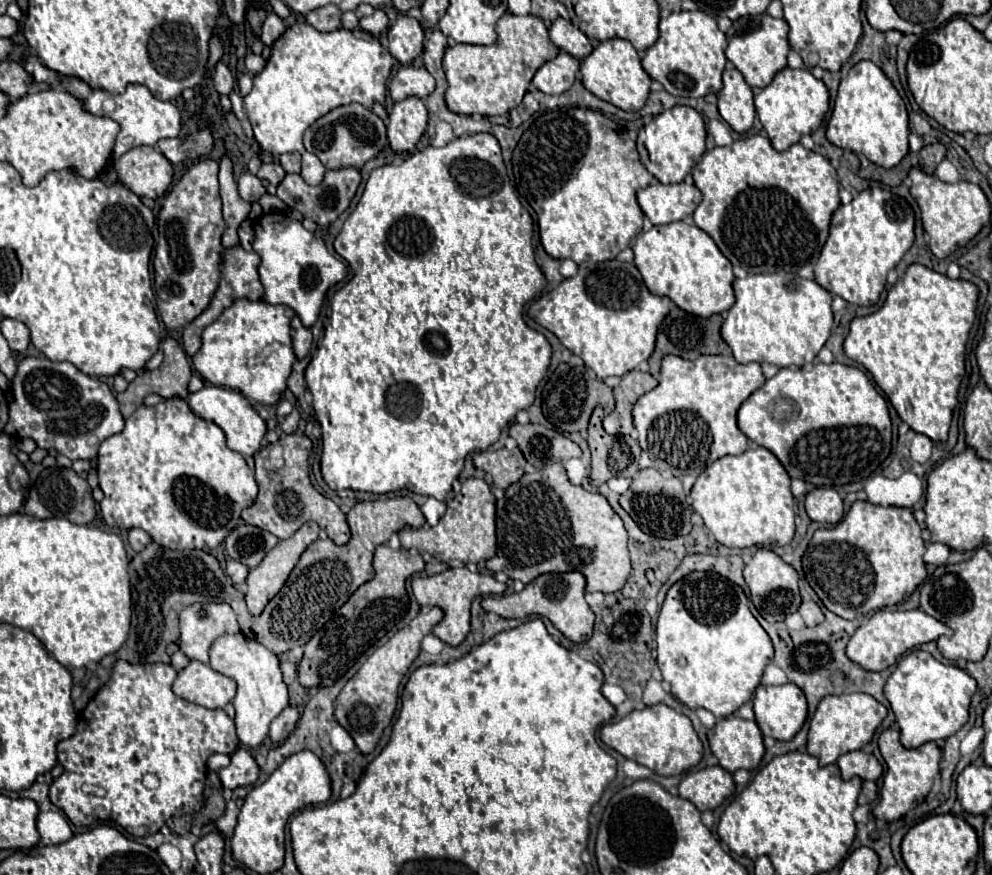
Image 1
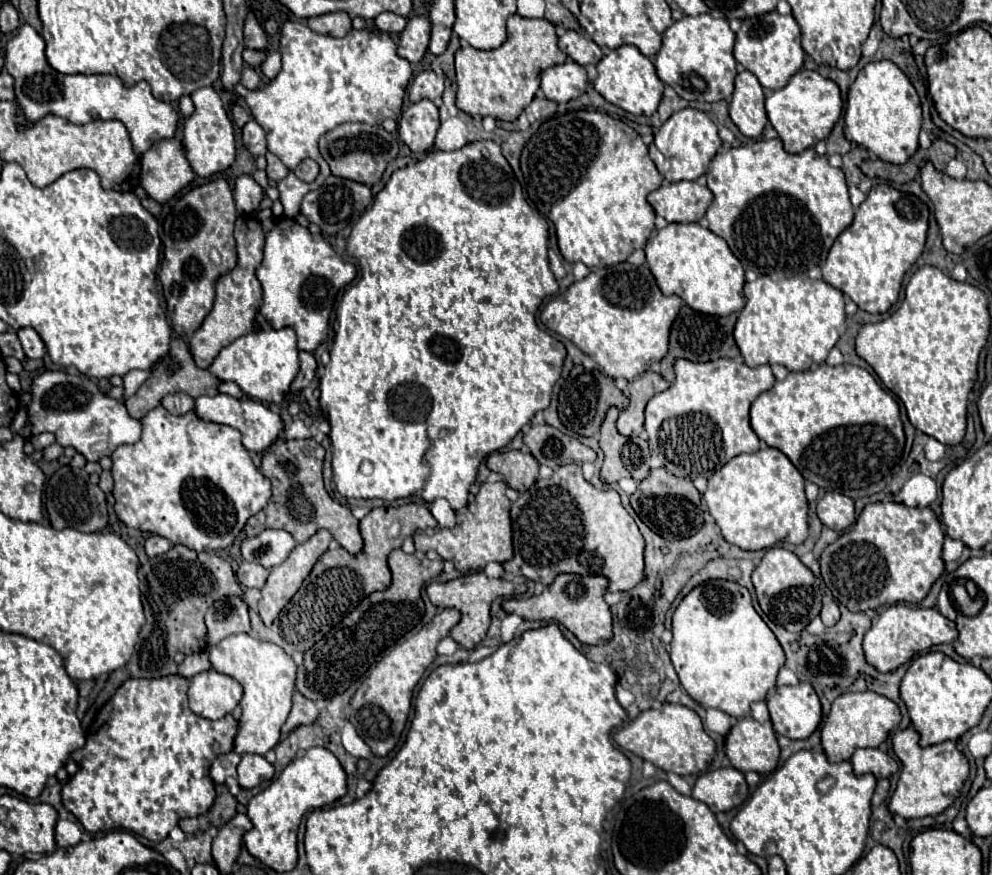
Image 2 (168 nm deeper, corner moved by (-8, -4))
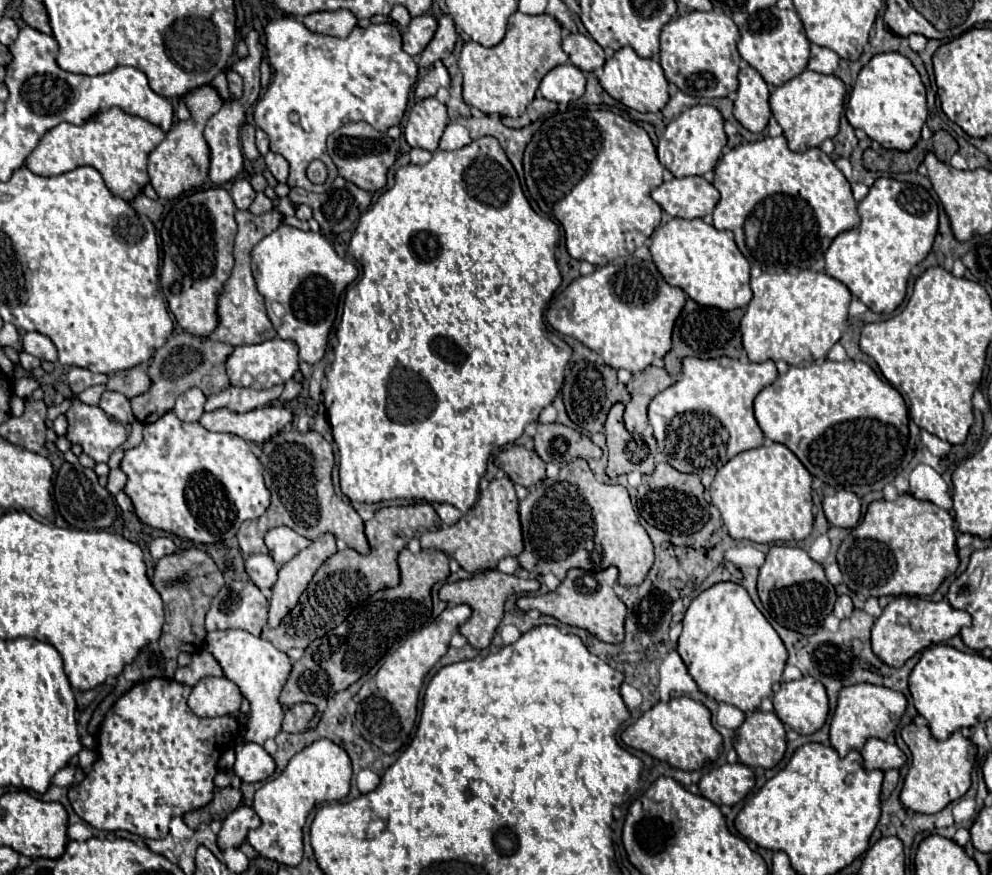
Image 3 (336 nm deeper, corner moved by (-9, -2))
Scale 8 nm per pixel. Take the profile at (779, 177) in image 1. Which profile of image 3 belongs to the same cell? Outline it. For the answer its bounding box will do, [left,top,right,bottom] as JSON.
[713,135,859,273]

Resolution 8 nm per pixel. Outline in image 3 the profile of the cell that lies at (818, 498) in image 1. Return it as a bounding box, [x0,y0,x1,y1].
[823,491,861,529]

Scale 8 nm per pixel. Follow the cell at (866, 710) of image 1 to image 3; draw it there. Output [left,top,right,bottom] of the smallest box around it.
[831,683,907,757]

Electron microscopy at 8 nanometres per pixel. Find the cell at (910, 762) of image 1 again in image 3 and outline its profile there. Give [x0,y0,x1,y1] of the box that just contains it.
[899,723,975,815]

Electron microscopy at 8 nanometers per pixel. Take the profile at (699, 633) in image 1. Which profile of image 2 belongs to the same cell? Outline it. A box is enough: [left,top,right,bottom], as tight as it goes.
[670,581,784,719]

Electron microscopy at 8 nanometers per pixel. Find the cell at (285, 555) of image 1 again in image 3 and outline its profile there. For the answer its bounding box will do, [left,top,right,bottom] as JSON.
[267,533,337,627]

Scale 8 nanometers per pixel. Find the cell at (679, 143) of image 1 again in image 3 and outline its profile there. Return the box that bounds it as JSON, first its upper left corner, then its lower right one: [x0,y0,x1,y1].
[657,105,727,177]

